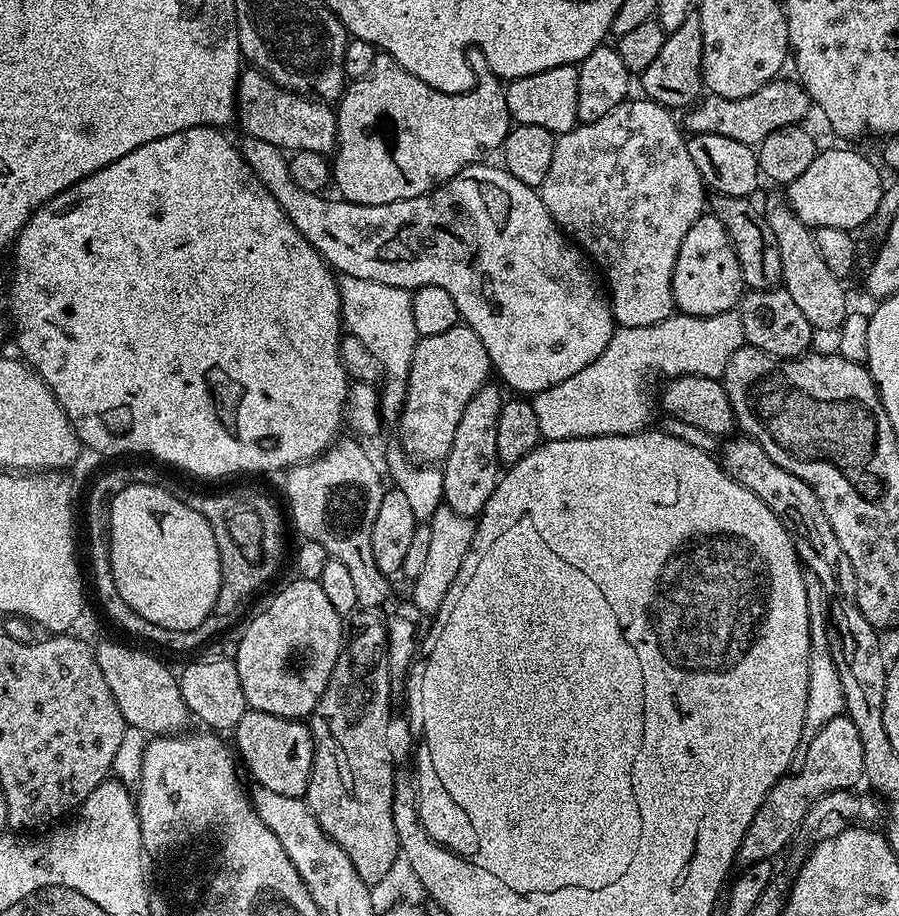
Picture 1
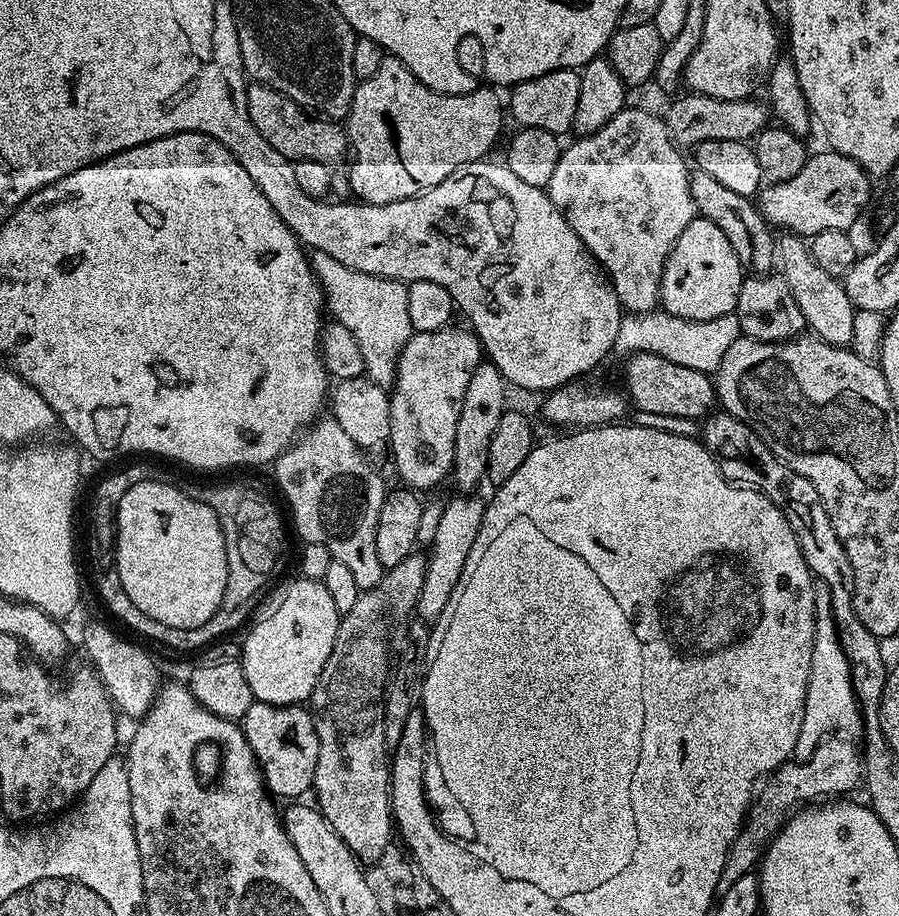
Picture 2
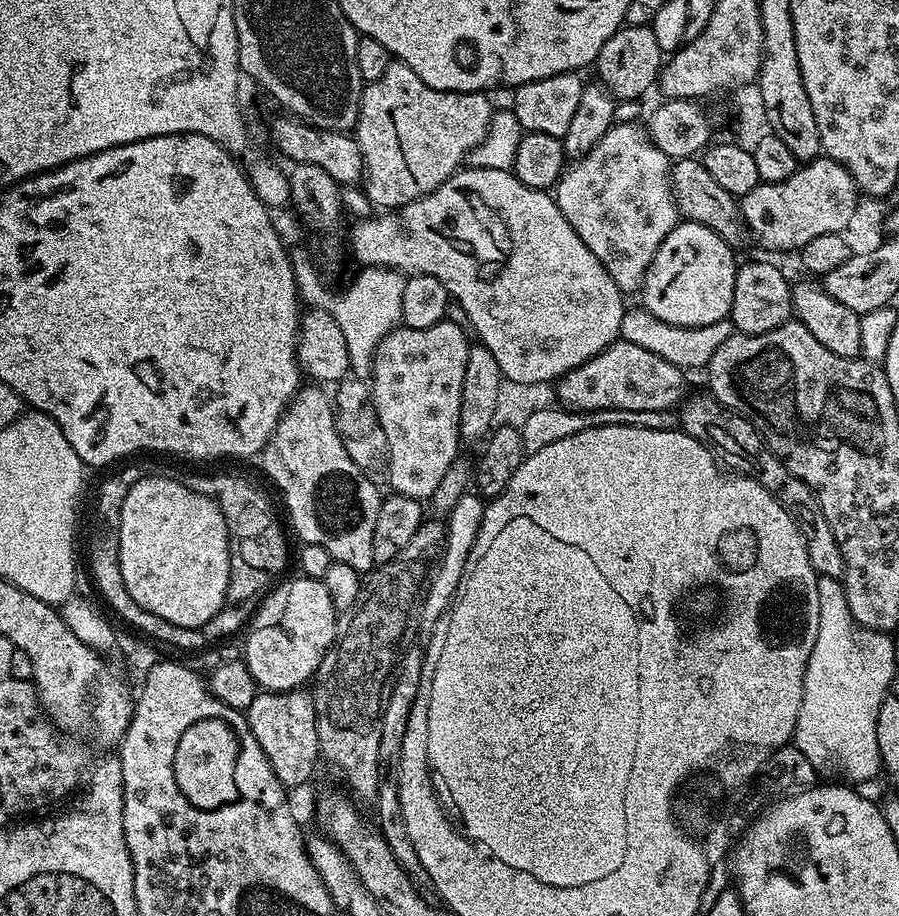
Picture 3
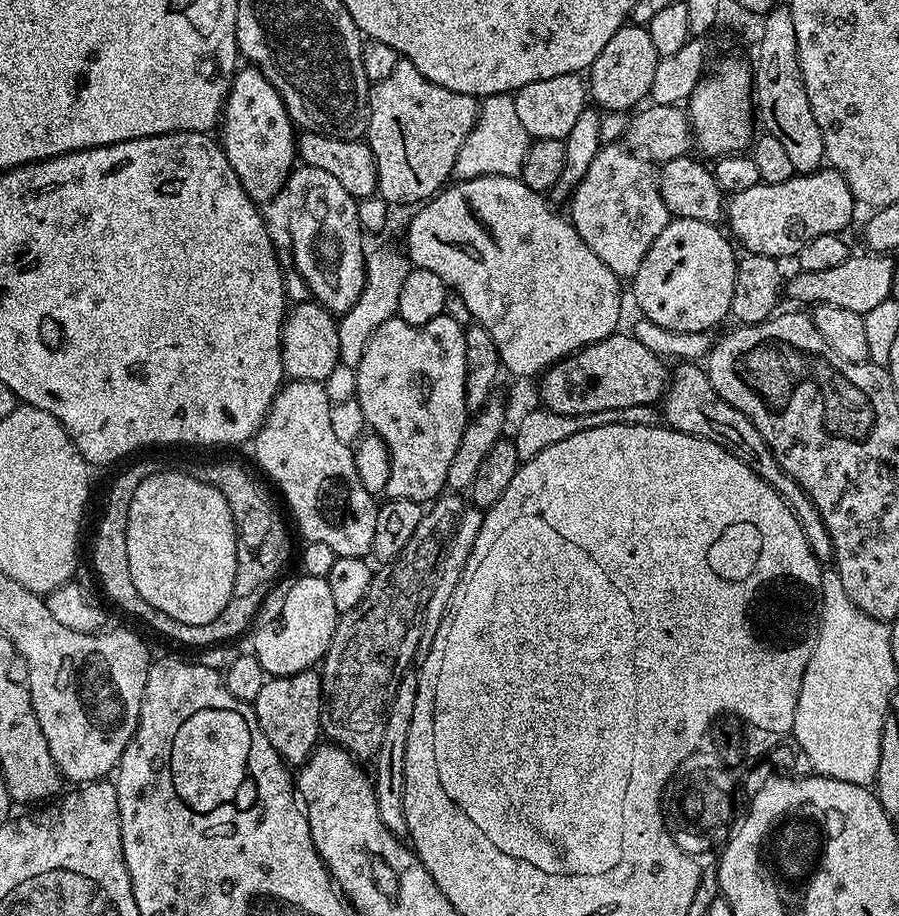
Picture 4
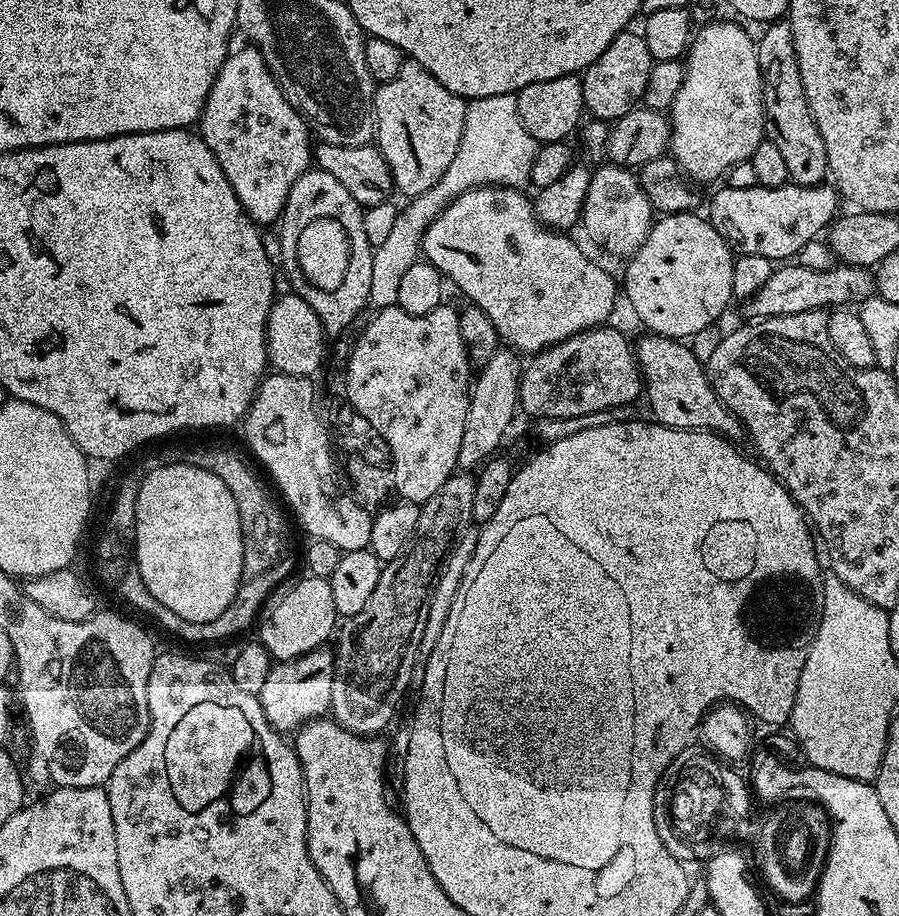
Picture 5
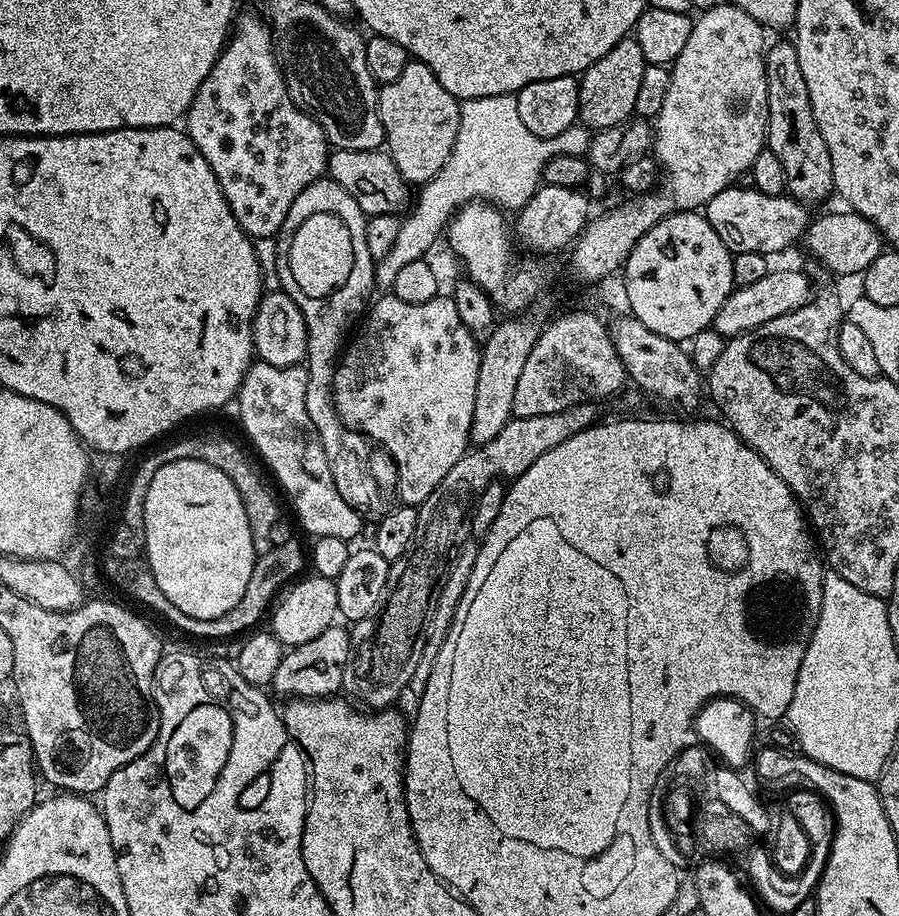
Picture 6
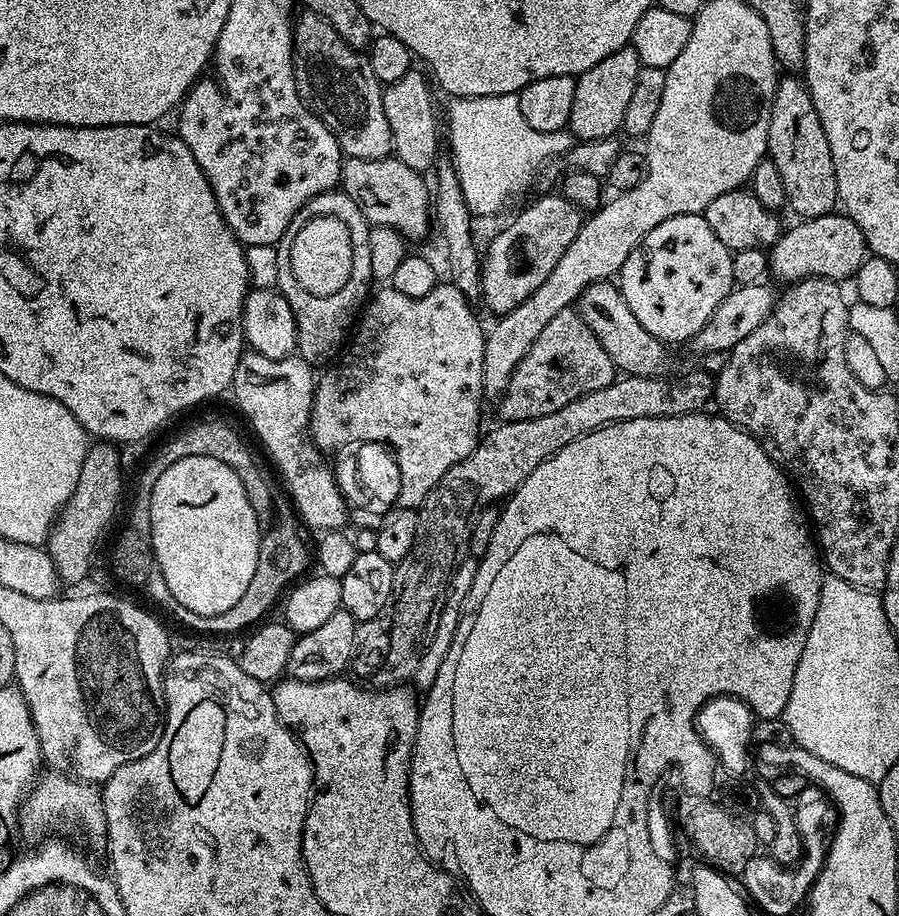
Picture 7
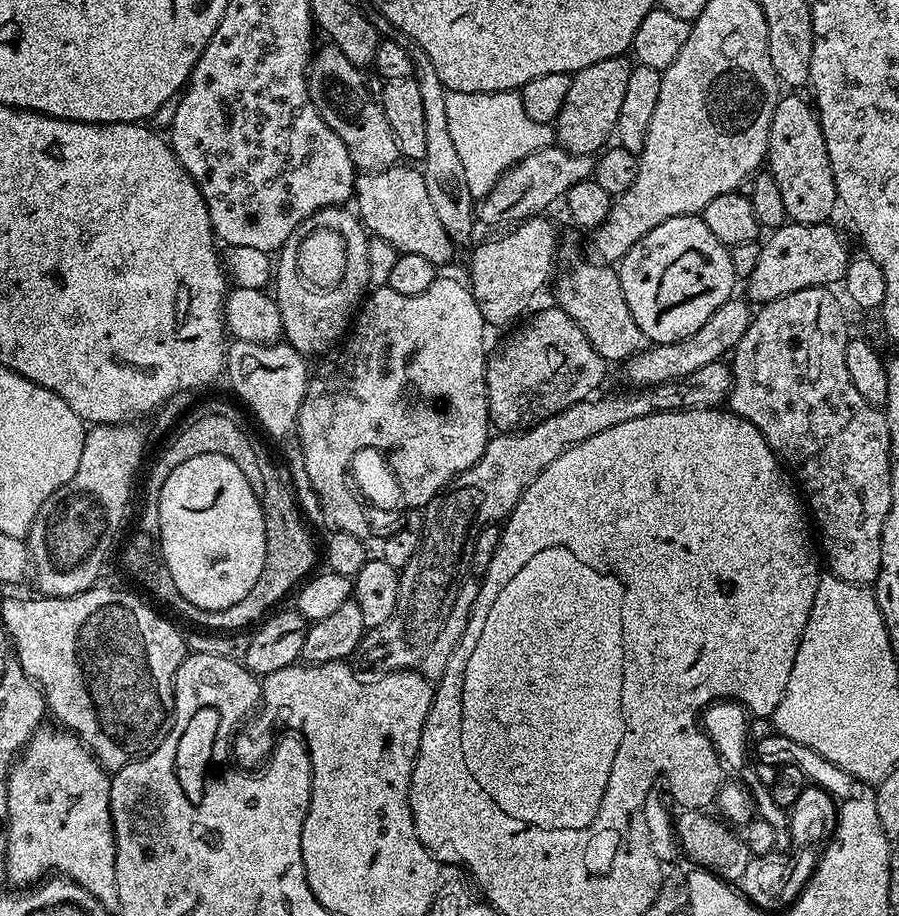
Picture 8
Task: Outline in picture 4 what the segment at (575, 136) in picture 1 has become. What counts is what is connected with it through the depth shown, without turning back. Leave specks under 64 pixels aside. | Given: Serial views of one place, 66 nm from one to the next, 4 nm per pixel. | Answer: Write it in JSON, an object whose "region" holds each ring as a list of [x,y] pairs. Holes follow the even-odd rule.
{"region":[[[605,143],[598,150],[594,162],[590,162],[590,170],[586,170],[586,178],[578,182],[578,186],[572,192],[570,205],[572,204],[572,216],[570,223],[576,227],[582,242],[610,266],[615,276],[631,278],[636,275],[638,266],[642,266],[642,258],[654,246],[654,238],[666,230],[670,219],[666,210],[666,202],[662,202],[662,194],[656,185],[656,172],[648,161],[638,158],[623,143]]]}

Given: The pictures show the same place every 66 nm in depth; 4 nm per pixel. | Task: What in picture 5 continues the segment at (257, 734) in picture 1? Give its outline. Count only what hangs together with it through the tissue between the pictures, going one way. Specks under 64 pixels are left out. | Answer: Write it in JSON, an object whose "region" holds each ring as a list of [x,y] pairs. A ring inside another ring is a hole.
{"region":[[[328,646],[302,654],[297,660],[273,663],[259,694],[266,722],[270,722],[270,726],[281,734],[292,734],[308,721],[321,719],[332,707],[335,677],[336,657],[333,649]]]}

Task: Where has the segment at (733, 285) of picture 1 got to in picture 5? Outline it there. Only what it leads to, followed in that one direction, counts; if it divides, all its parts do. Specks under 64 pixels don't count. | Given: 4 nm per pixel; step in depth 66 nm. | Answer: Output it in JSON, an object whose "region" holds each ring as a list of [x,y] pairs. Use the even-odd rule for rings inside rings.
{"region":[[[691,212],[664,214],[653,223],[642,246],[627,261],[628,269],[622,276],[622,292],[628,295],[636,316],[645,324],[649,333],[657,336],[671,336],[683,341],[684,336],[696,336],[704,332],[724,312],[728,303],[733,303],[731,288],[734,253],[728,243],[714,230],[711,220]]]}

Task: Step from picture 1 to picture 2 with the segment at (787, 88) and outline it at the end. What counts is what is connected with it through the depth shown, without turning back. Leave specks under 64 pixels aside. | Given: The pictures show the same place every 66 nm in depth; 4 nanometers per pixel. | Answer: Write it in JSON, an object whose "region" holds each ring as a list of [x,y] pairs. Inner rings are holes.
{"region":[[[692,92],[688,96],[680,96],[668,108],[666,123],[668,133],[678,146],[695,146],[702,142],[710,142],[714,138],[726,138],[727,140],[751,141],[762,131],[769,127],[770,108],[767,103],[759,104],[756,98],[747,100],[723,100],[722,98],[710,98],[700,92]]]}

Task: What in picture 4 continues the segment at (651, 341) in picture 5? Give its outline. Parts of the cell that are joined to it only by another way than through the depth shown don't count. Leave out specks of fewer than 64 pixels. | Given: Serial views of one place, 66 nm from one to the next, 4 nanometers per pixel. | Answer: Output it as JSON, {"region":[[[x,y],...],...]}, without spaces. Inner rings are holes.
{"region":[[[680,362],[675,366],[677,367],[676,372],[674,368],[670,376],[670,383],[662,397],[663,423],[676,432],[706,438],[710,442],[722,446],[730,454],[734,454],[734,458],[746,462],[746,466],[750,466],[750,470],[754,470],[754,474],[758,474],[758,478],[765,480],[784,499],[786,506],[790,506],[790,510],[794,514],[794,518],[798,518],[798,526],[802,526],[802,534],[806,534],[806,542],[810,542],[810,550],[816,555],[817,560],[831,561],[833,554],[830,534],[826,530],[814,502],[810,502],[810,498],[802,490],[802,486],[798,486],[798,482],[794,482],[794,478],[790,478],[790,474],[783,472],[779,462],[774,458],[774,454],[766,446],[762,434],[758,434],[758,430],[754,430],[754,422],[750,422],[750,418],[746,418],[746,414],[742,414],[742,410],[734,410],[734,406],[730,406],[730,402],[726,402],[722,397],[716,395],[707,371],[699,363]]]}

